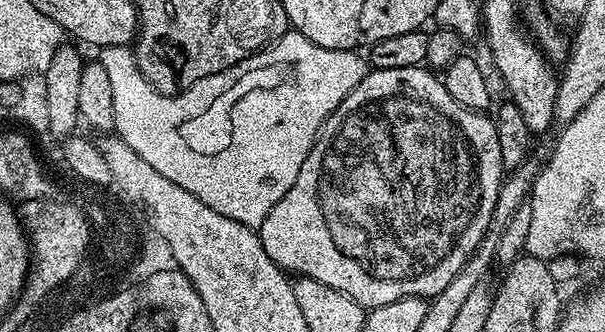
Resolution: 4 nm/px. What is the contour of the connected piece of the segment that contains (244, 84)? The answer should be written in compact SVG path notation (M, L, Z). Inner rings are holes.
M293 30L247 60L208 78L200 78L200 82L177 96L162 96L146 81L129 47L101 49L100 62L112 82L116 106L114 127L121 140L132 146L148 166L164 174L168 182L184 186L188 194L196 194L216 214L252 229L262 225L272 206L292 190L292 182L296 182L296 174L300 174L300 166L304 166L304 158L308 158L322 124L360 86L368 71L365 55L349 48L316 46L316 42Z

